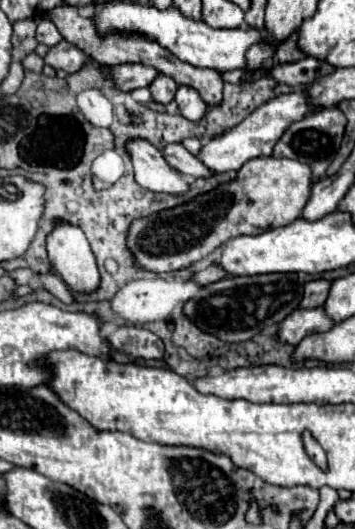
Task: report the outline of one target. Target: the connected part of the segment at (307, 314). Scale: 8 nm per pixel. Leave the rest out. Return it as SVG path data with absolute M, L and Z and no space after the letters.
M325 307L297 309L283 319L283 323L277 329L277 337L281 339L281 343L297 345L301 339L313 333L329 331L333 327L335 327L335 321L325 313Z

